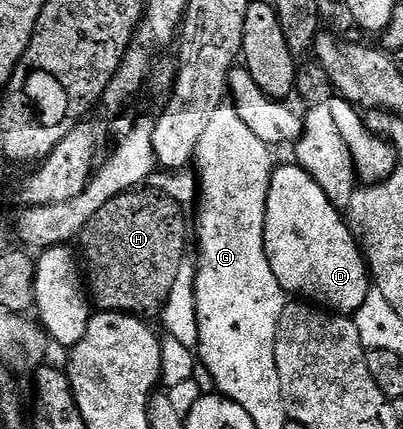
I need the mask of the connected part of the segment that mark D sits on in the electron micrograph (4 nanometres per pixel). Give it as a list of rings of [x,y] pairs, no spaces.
[[[278,165],[274,169],[271,188],[267,192],[265,251],[271,272],[275,272],[275,280],[279,280],[286,295],[348,316],[356,314],[369,295],[368,266],[353,239],[348,221],[302,166]]]

